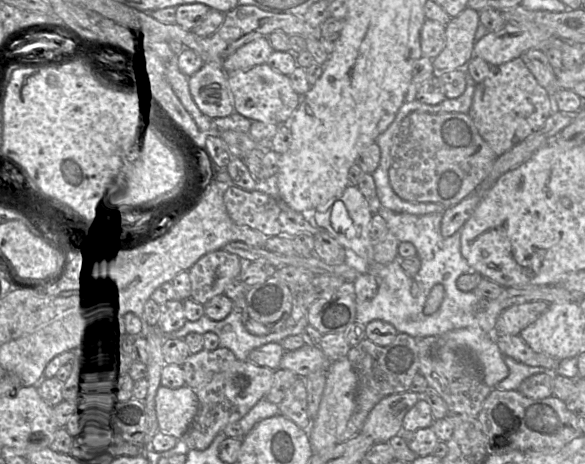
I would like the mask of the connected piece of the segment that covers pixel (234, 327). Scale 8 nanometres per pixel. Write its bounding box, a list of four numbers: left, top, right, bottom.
[167,310,283,361]

